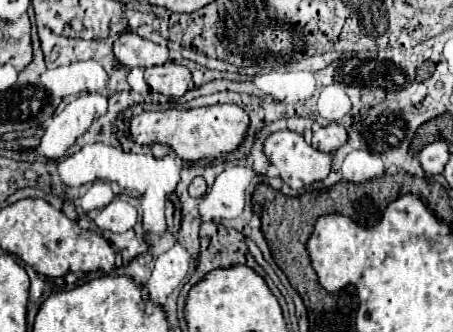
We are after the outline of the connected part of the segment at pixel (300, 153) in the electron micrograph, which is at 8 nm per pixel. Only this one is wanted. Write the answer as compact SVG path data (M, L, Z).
M282 130L272 134L264 144L264 152L290 188L298 190L322 182L330 174L332 156L308 146L304 136L296 132Z

